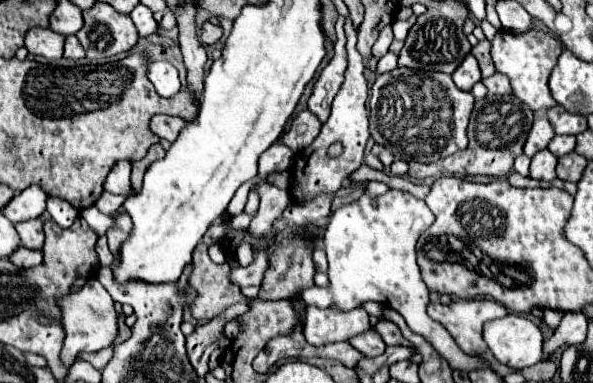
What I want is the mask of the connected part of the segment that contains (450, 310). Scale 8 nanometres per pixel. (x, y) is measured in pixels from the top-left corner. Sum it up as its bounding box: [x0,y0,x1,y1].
[427,299,507,355]

